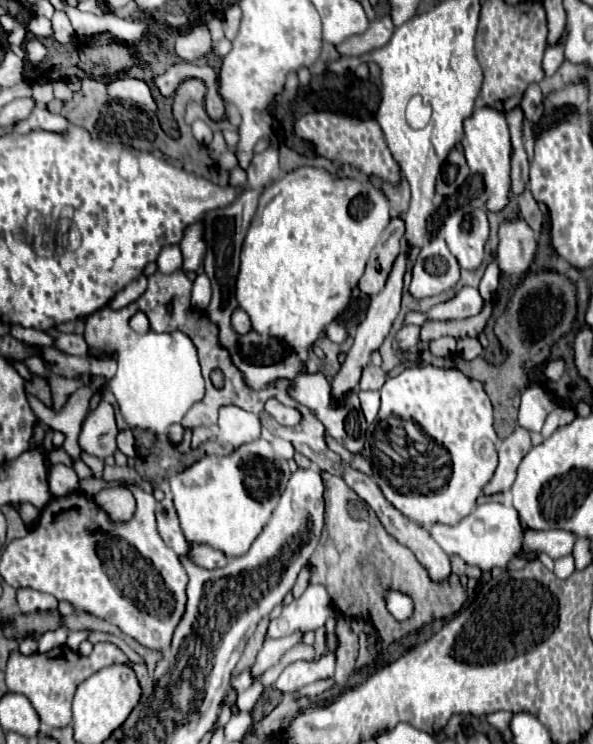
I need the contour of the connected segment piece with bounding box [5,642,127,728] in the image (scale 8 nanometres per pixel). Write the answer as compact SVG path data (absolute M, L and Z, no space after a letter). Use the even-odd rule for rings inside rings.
M97 642L89 656L73 652L67 646L59 646L47 654L35 652L31 656L25 656L19 650L13 650L9 654L7 668L5 668L5 684L9 692L17 692L29 698L29 702L33 704L33 708L37 710L45 726L61 728L71 724L71 700L73 700L75 688L97 670L111 664L123 664L123 662L127 662L127 656L111 642Z

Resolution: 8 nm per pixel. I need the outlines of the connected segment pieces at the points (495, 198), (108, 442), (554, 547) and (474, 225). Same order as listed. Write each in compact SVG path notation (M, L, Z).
M477 108L471 118L465 120L465 136L461 140L465 148L465 158L471 172L483 176L485 184L485 208L489 212L499 212L509 202L511 178L509 178L509 156L511 156L511 140L509 128L503 112L495 112L493 108Z
M99 402L99 406L83 422L83 430L79 434L79 446L83 452L103 460L115 454L117 434L119 428L115 424L113 406L109 402Z
M523 528L523 548L527 552L549 554L553 560L571 554L573 542L575 542L575 536L571 532Z
M471 208L467 212L453 212L443 226L443 238L459 260L461 268L477 270L485 256L485 242L489 238L489 220L485 208Z

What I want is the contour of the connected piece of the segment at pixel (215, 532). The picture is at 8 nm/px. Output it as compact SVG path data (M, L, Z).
M259 438L251 444L243 444L243 448L235 450L229 456L201 458L187 470L175 474L169 484L171 484L173 504L175 504L179 524L181 524L185 538L193 544L213 546L213 548L221 550L227 558L235 558L235 556L243 556L249 550L249 546L253 544L253 540L259 536L259 532L267 524L271 512L275 510L275 504L277 504L283 488L287 486L289 478L291 478L291 470L289 470L287 460L281 458L269 446L269 442Z

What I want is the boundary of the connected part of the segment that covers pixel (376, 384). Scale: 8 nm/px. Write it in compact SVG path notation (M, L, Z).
M369 364L369 366L363 370L359 388L361 388L361 390L379 390L379 388L385 384L385 380L387 380L387 374L385 374L379 366Z

